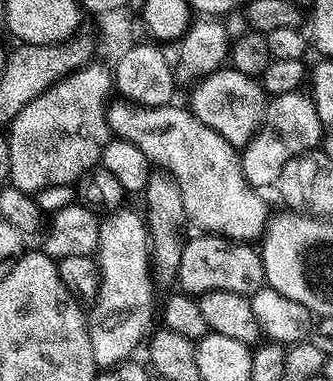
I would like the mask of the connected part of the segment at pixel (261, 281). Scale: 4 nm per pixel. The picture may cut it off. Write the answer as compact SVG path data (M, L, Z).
M196 233L182 249L182 261L178 261L176 283L185 295L199 297L215 291L238 293L251 297L266 285L264 262L259 250L252 243L238 243L223 235Z

